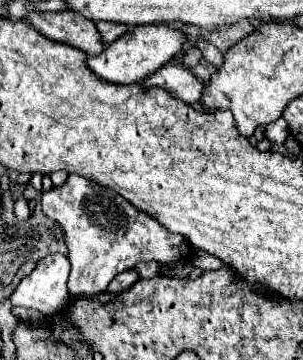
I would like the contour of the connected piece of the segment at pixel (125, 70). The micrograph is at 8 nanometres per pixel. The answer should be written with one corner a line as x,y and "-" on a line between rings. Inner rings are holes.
148,24
148,26
136,26
128,34
120,36
112,44
108,44
98,56
88,58
88,68
94,76
100,80
106,80
110,84
140,84
144,78
154,74
158,68
168,64
176,52
182,50
182,44
186,42
184,34
166,24

